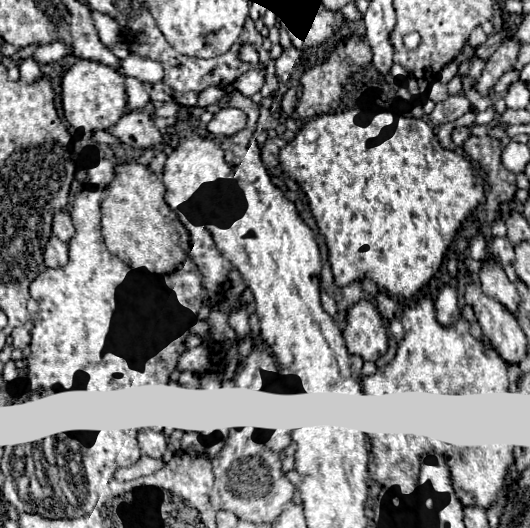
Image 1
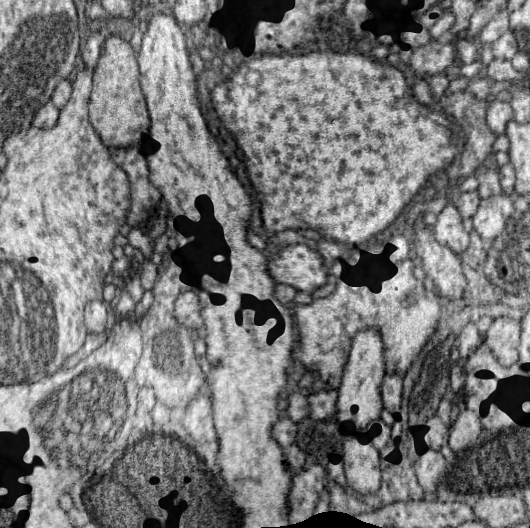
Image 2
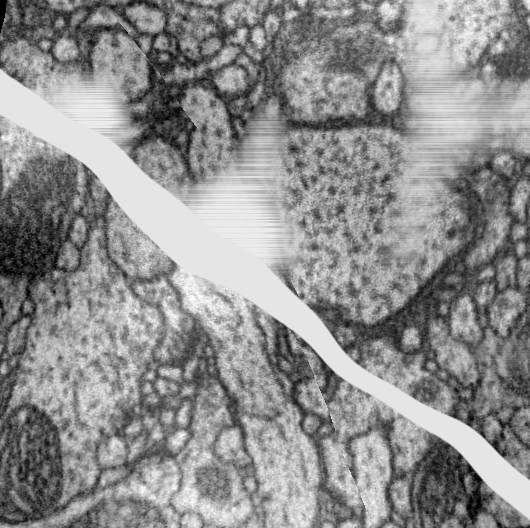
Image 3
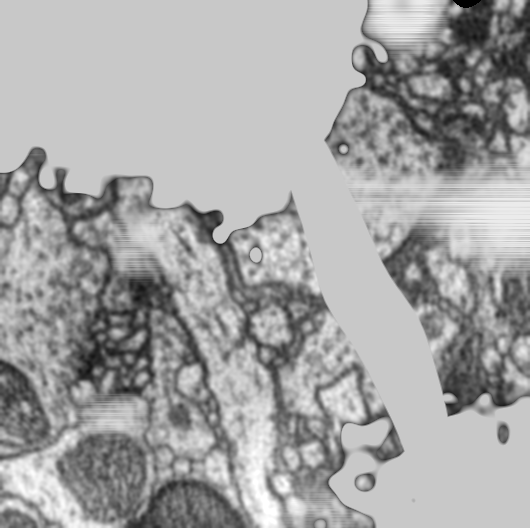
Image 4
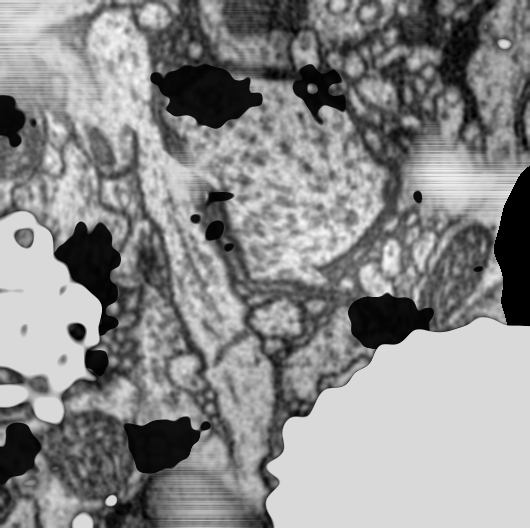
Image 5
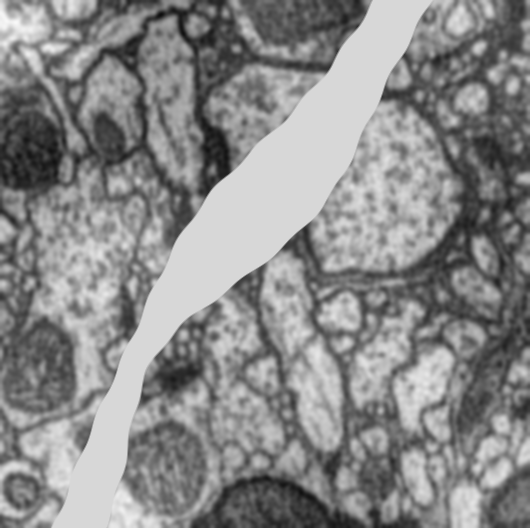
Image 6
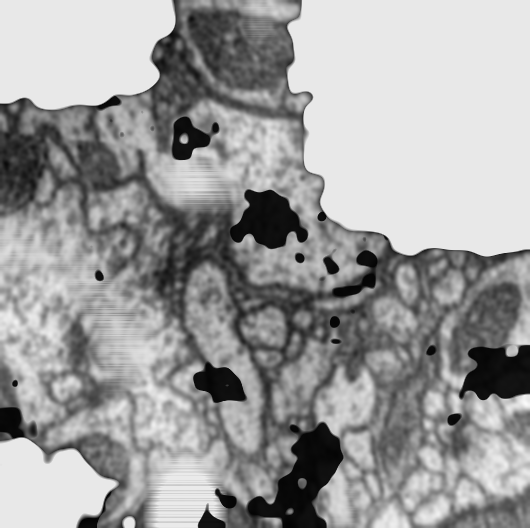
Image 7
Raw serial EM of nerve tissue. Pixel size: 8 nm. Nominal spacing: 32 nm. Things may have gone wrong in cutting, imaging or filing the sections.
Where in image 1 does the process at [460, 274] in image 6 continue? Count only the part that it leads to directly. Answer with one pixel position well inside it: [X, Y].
[507, 338]

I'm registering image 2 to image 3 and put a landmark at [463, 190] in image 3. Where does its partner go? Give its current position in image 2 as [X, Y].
[438, 114]

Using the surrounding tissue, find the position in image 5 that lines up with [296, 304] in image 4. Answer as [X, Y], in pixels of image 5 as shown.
[315, 299]

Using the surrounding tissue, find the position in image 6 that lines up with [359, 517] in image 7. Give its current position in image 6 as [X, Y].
[437, 489]

